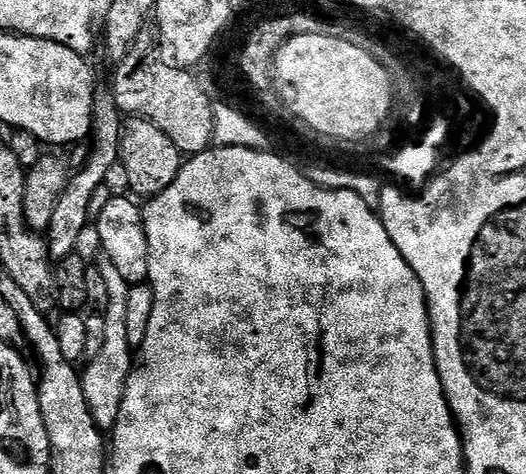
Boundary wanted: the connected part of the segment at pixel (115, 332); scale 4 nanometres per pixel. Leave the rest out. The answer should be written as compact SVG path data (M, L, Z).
M105 258L99 260L96 267L100 270L100 274L104 274L110 299L104 309L106 318L104 346L100 354L93 356L85 365L87 368L82 372L82 385L84 398L88 398L88 410L92 410L92 418L96 418L96 426L103 430L110 430L118 421L122 399L126 397L126 383L136 363L136 356L128 338L128 294L132 285L120 275L120 270L116 270L116 266L112 266L110 260Z

